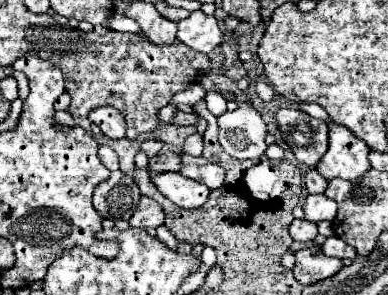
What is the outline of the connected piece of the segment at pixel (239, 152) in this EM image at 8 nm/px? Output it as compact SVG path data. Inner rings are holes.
M242 104L234 112L224 112L218 116L218 138L226 154L234 158L260 158L266 150L266 124L260 114Z

